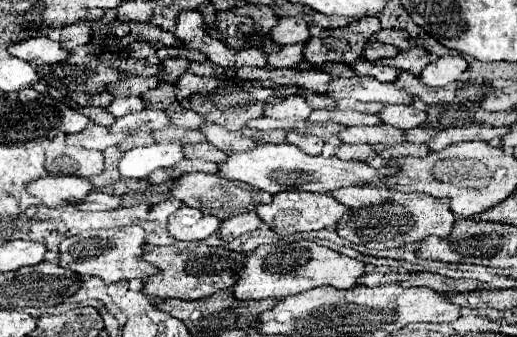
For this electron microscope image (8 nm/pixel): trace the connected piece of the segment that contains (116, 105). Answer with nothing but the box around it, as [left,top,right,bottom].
[109,97,147,117]

